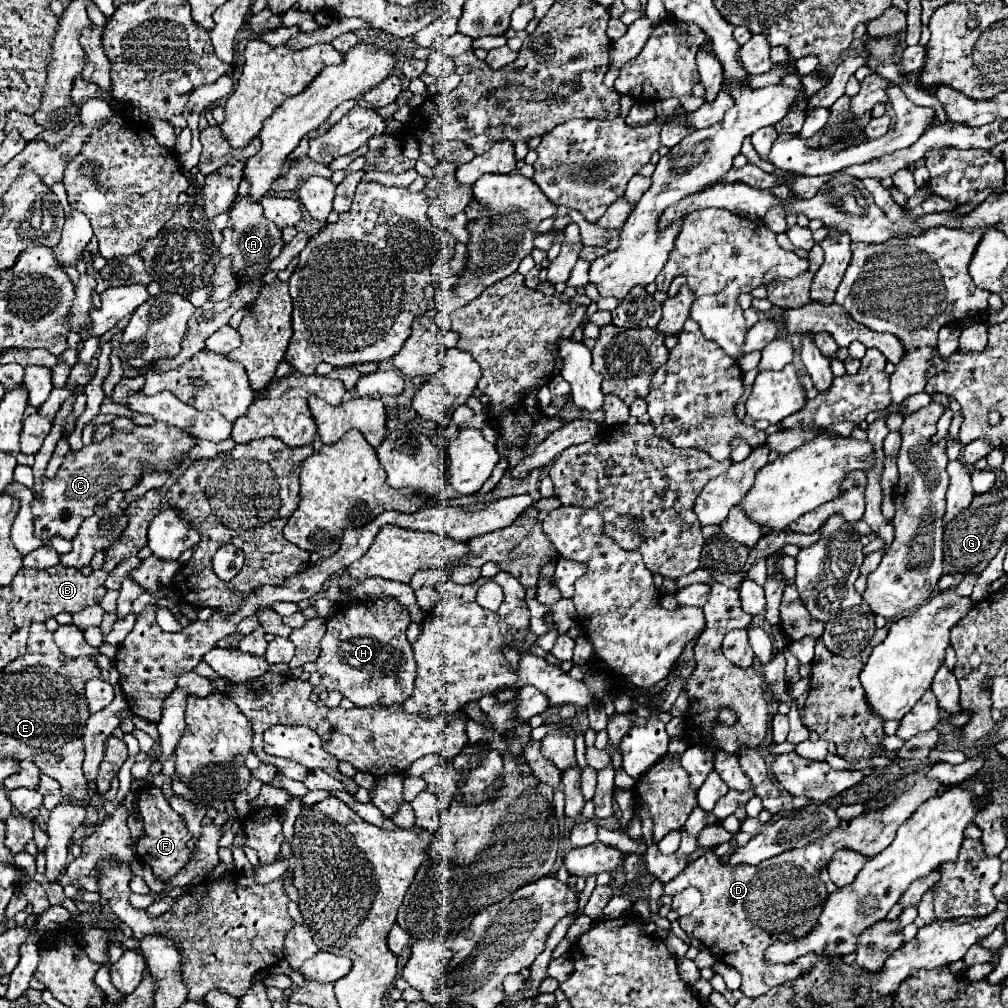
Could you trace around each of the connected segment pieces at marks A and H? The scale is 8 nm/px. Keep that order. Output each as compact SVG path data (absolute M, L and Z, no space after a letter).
M250 197L238 201L230 209L230 219L228 219L226 229L222 231L222 237L224 237L224 241L220 243L218 251L222 257L232 259L232 271L234 271L240 287L244 283L252 283L252 279L258 273L264 273L268 269L268 263L272 259L276 259L286 245L282 239L282 231L274 223L268 223L268 219L262 213L262 207L254 201L250 201Z
M372 599L372 603L348 603L344 609L338 609L326 623L326 633L320 641L320 655L316 659L318 673L322 675L322 685L328 691L338 691L354 705L370 707L374 703L402 703L412 695L416 679L416 663L412 645L406 639L406 629L410 625L408 607L396 603L396 599Z

